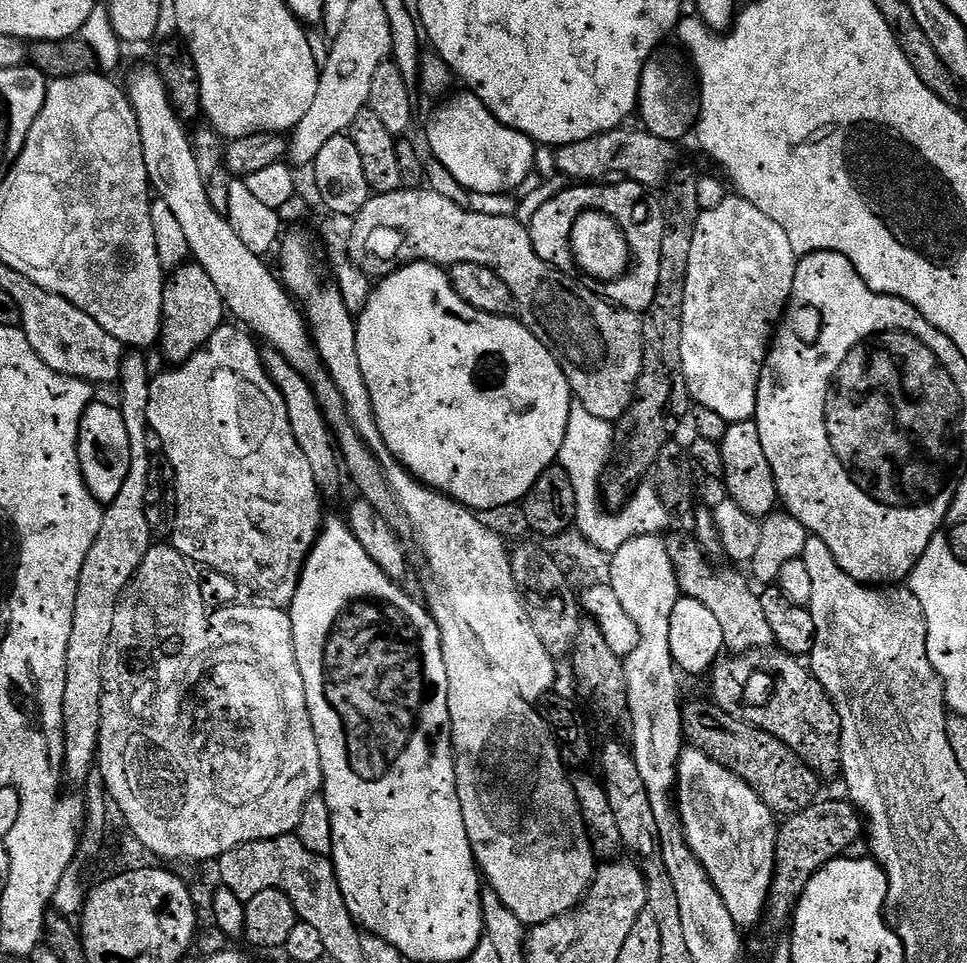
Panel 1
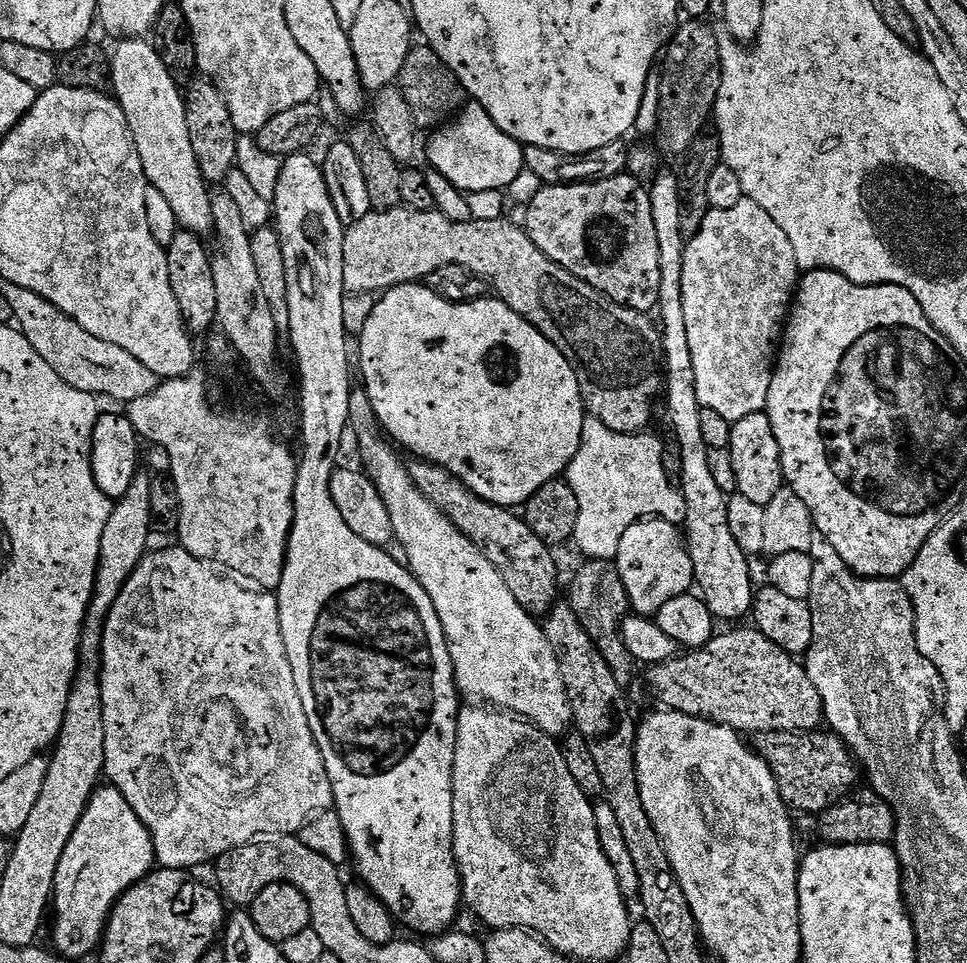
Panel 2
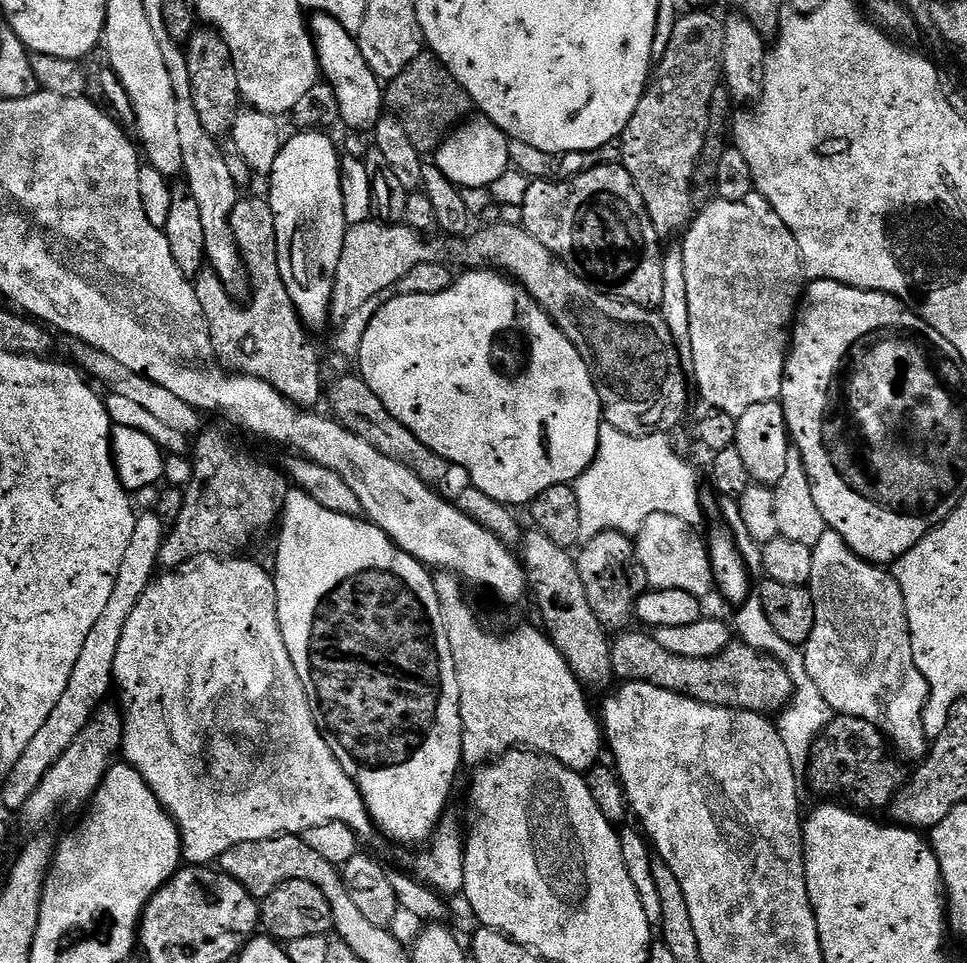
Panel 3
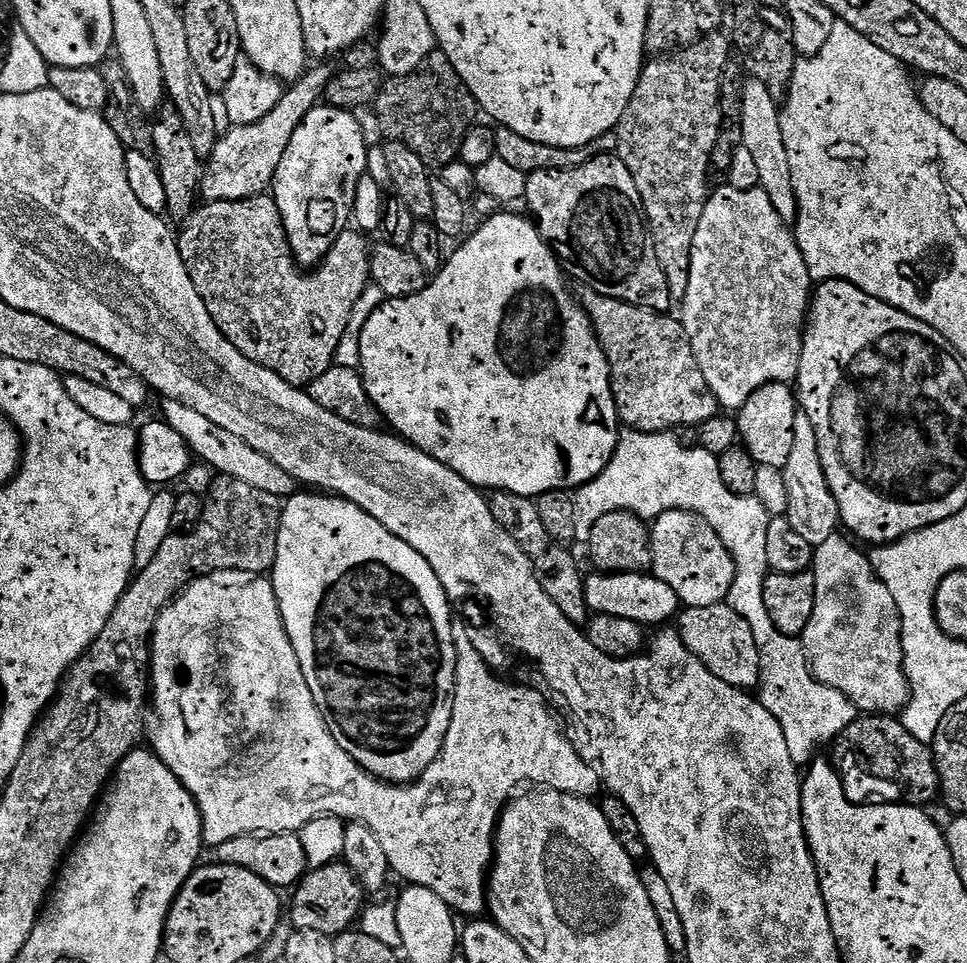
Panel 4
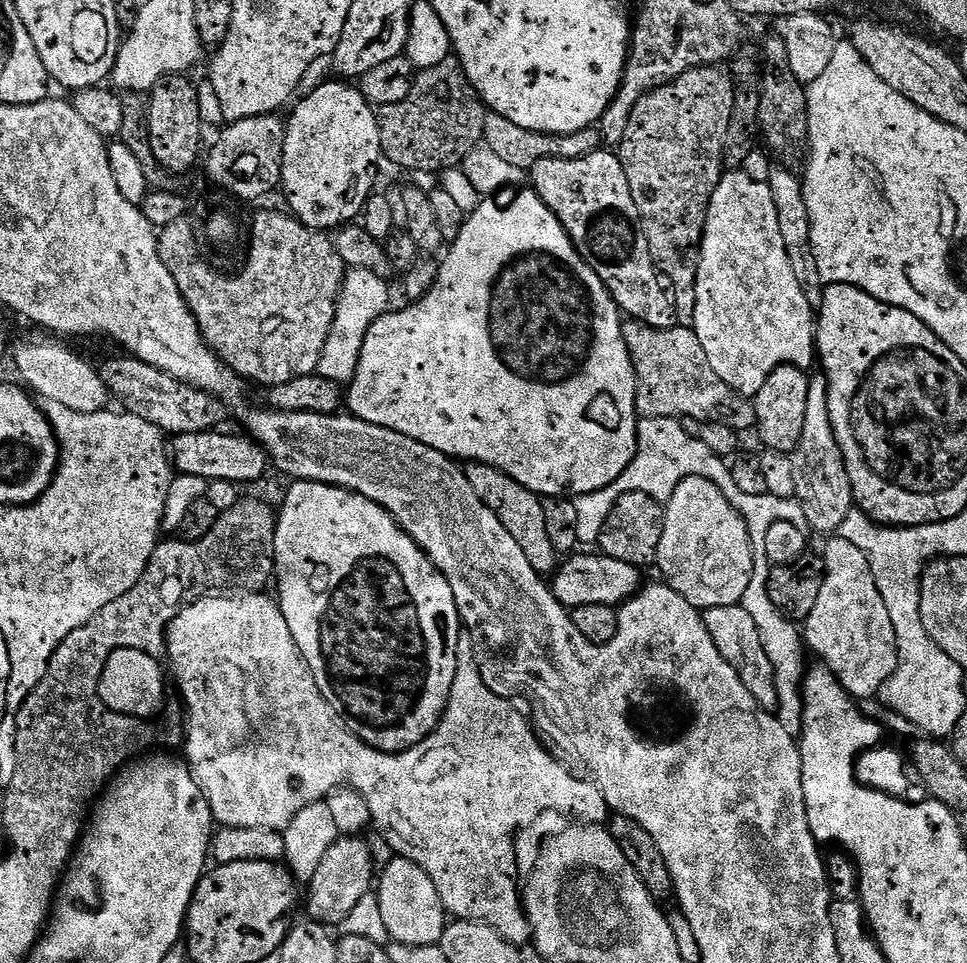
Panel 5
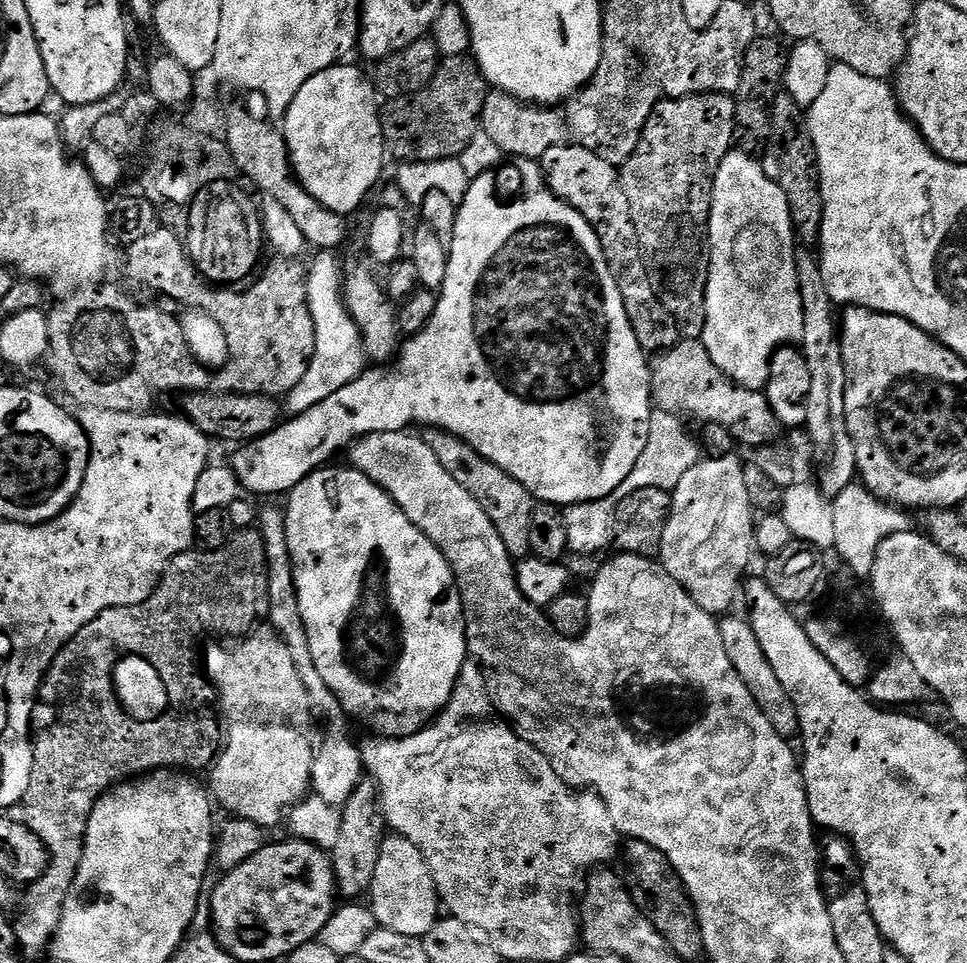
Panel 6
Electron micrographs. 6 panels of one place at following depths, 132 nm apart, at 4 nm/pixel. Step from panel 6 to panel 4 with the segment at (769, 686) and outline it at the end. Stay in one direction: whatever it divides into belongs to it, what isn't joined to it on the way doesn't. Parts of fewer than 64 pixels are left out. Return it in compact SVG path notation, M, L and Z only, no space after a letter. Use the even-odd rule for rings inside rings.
M727 602L714 606L685 607L678 616L678 631L684 645L698 657L709 670L722 682L735 688L756 690L760 687L760 651L754 642L754 630L750 630L750 622L742 618Z

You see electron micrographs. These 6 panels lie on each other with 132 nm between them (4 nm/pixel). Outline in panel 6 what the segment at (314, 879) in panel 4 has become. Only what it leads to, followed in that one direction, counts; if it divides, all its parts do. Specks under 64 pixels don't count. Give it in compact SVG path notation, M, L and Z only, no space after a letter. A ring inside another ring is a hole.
M365 778L360 785L350 794L344 804L340 817L342 827L338 842L330 849L332 869L336 875L336 891L344 898L360 898L372 887L374 869L378 866L378 854L382 850L382 842L386 835L384 811L380 805L380 793L375 780Z

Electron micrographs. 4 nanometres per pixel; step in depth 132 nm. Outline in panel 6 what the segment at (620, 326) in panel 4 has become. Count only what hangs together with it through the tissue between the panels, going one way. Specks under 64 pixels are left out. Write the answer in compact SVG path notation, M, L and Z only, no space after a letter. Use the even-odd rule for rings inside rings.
M681 339L670 350L655 353L651 357L650 367L652 398L659 411L675 412L685 417L697 416L704 424L722 426L749 450L760 448L763 444L777 443L776 431L781 431L782 426L776 420L774 410L770 410L767 395L763 391L743 388L725 376L718 366L714 366L706 346L700 340Z

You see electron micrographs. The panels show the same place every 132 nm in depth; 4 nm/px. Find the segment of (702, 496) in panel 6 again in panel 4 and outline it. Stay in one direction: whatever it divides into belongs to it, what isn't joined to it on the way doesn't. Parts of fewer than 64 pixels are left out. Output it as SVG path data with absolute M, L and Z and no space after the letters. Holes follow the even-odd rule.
M664 512L656 517L651 529L651 571L662 582L674 586L681 605L697 608L727 601L728 591L735 578L734 558L728 552L721 551L716 560L711 544L719 545L720 539L711 524L695 512Z

